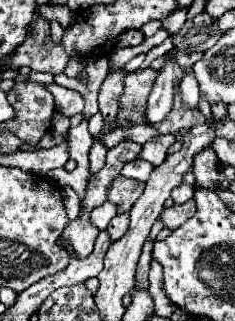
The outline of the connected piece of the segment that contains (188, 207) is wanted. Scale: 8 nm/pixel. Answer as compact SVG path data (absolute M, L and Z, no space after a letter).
M188 200L188 202L184 202L184 204L164 208L158 220L160 220L166 228L174 230L174 228L182 226L186 220L190 220L190 216L194 216L194 212L196 212L196 204L194 204L194 200Z

